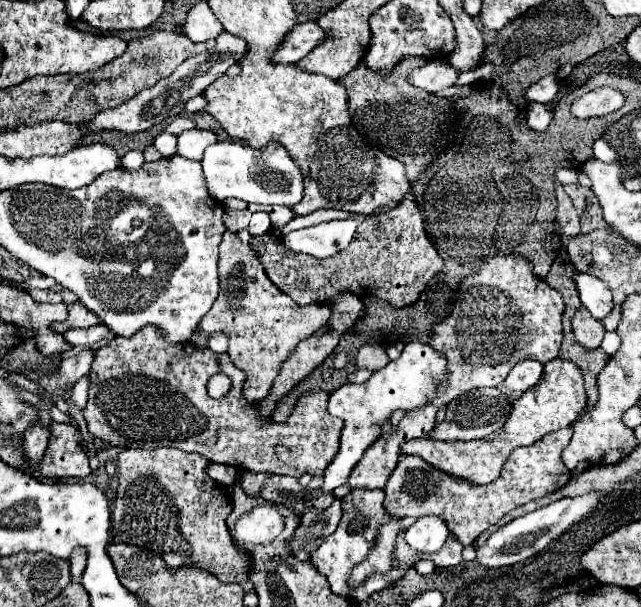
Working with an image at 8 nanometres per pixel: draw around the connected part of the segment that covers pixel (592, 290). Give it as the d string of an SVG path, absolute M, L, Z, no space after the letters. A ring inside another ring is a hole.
M577 273L573 279L577 283L581 303L591 311L591 315L597 321L603 321L615 307L613 299L611 299L611 289L607 289L607 285L593 275Z

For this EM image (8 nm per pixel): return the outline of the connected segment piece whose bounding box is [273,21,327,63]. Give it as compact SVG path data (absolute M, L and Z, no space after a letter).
M315 21L301 23L301 25L293 27L287 41L273 55L273 61L297 63L303 55L311 53L311 49L315 49L315 45L323 43L325 39L327 39L327 33Z

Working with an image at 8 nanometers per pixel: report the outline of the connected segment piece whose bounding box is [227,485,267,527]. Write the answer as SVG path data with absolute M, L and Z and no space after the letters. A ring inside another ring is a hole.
M233 485L233 491L235 491L233 493L233 511L227 517L227 525L229 527L235 525L235 521L239 521L239 517L243 517L243 513L247 513L247 509L255 509L255 505L267 505L261 499L253 501L251 497L247 497L239 485Z

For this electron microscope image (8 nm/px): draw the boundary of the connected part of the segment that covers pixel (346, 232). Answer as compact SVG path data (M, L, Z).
M329 221L315 227L291 231L283 237L283 245L295 253L305 253L318 259L331 257L349 247L359 221Z

